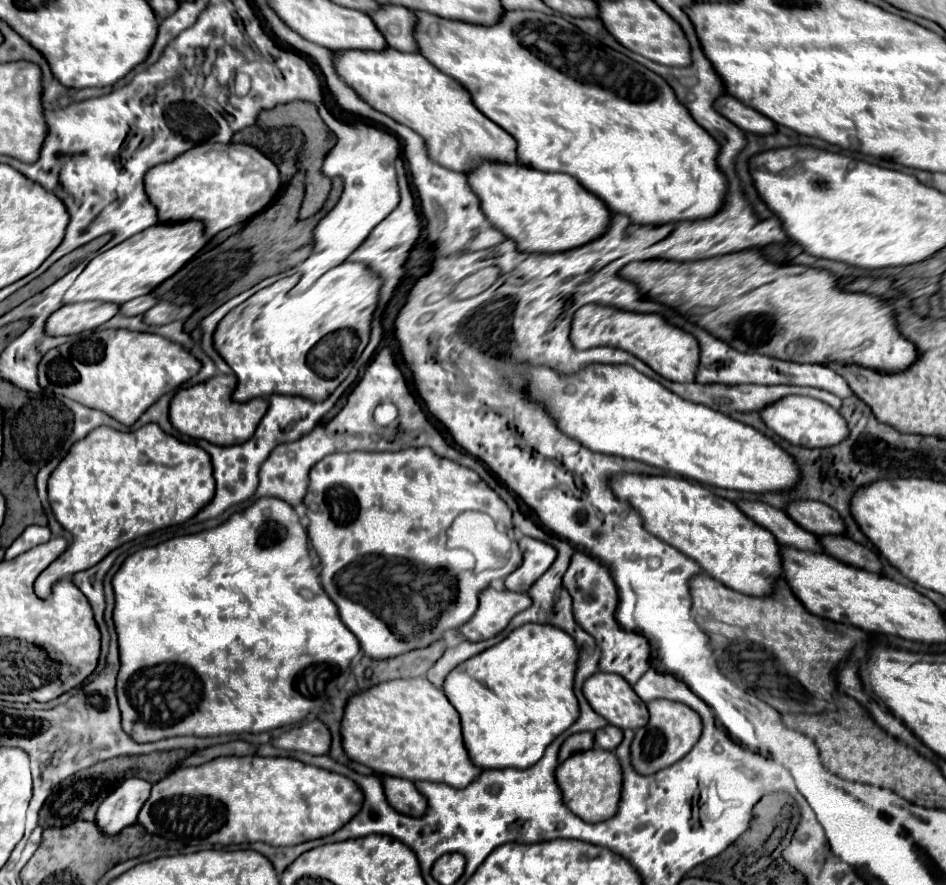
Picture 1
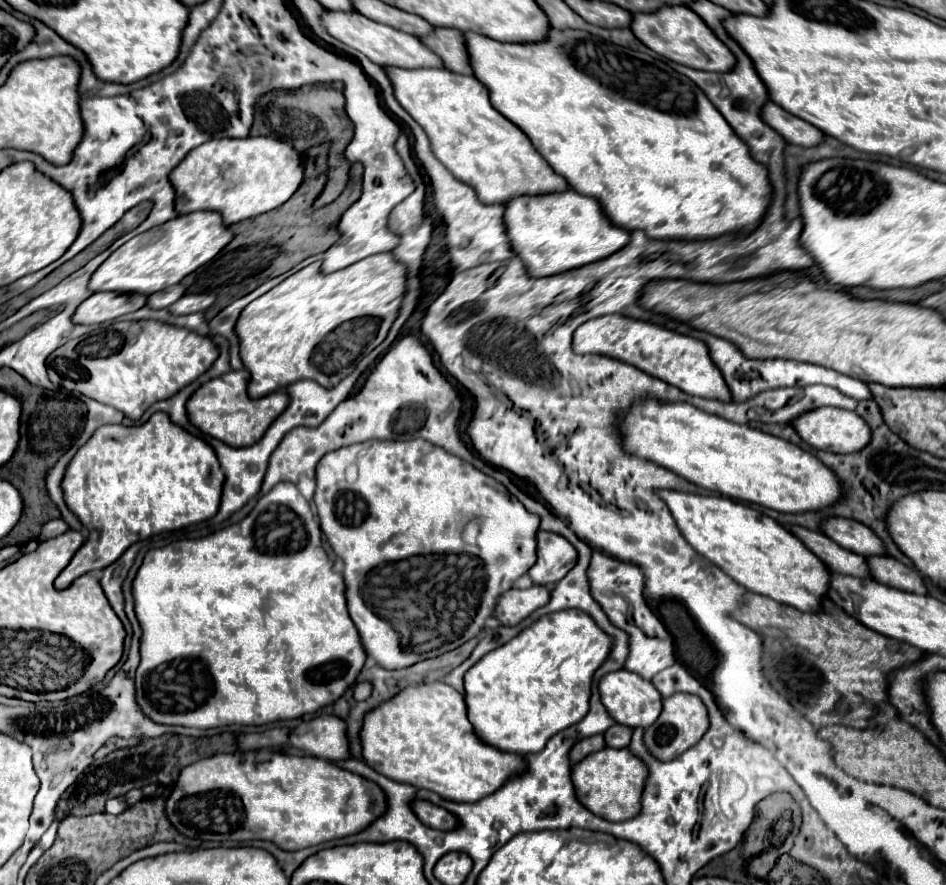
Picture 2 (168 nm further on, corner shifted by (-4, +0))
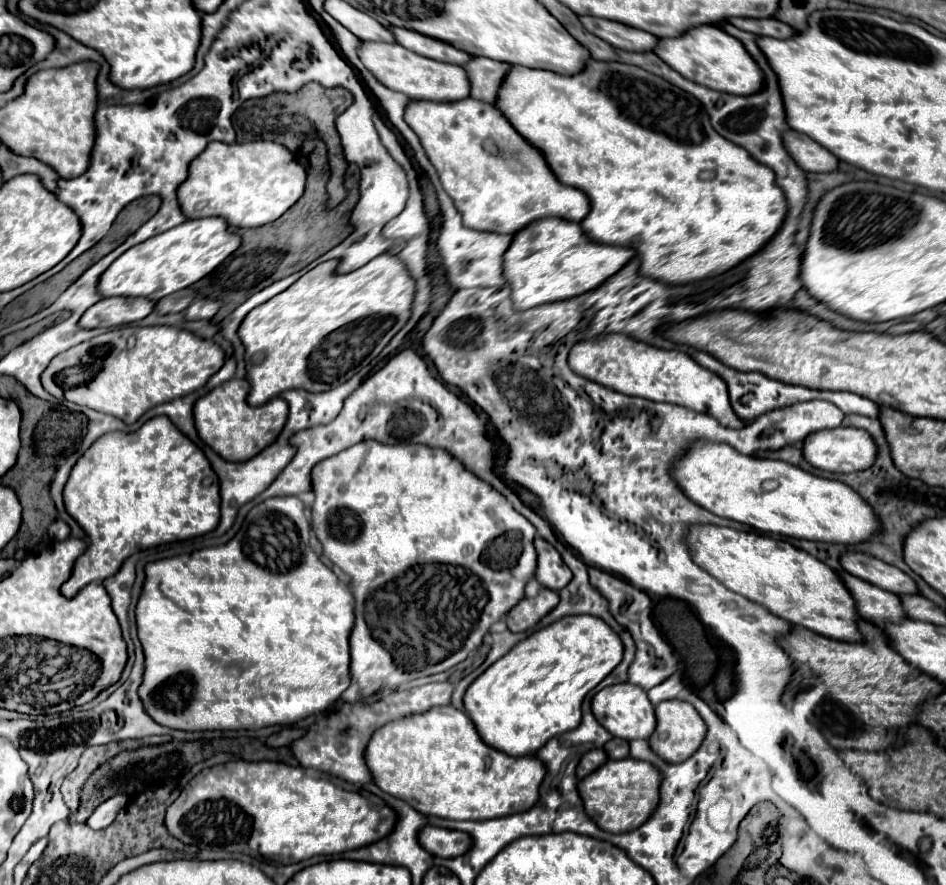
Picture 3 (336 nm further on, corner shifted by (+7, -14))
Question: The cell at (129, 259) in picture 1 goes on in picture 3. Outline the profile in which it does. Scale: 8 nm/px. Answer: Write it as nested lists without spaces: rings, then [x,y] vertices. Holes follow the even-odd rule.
[[[201,218],[201,220],[185,220],[183,224],[153,236],[127,252],[123,252],[103,274],[99,280],[99,294],[107,296],[133,296],[133,298],[149,298],[153,302],[191,286],[193,282],[207,276],[213,268],[217,268],[231,252],[235,252],[241,244],[241,238],[229,232],[227,222],[223,218]]]

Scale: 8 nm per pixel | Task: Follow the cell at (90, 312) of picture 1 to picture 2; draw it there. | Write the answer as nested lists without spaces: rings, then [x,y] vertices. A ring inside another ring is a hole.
[[[96,292],[84,300],[76,314],[76,324],[102,324],[124,314],[130,314],[146,304],[146,294],[118,294],[118,292]]]

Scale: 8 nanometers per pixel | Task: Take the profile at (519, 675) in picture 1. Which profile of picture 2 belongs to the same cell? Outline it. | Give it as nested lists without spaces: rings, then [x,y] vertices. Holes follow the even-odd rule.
[[[572,608],[542,616],[530,628],[524,628],[516,638],[486,654],[466,672],[464,688],[468,718],[478,736],[504,752],[516,752],[520,756],[540,752],[556,732],[580,722],[586,716],[592,694],[592,676],[606,662],[610,650],[612,638],[586,612]]]

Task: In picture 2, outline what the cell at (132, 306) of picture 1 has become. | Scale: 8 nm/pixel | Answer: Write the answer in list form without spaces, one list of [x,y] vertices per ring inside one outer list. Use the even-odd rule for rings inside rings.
[[[176,284],[172,288],[164,288],[162,292],[156,292],[152,296],[148,296],[148,306],[150,308],[168,308],[172,306],[178,298],[182,298],[186,292],[184,284]]]

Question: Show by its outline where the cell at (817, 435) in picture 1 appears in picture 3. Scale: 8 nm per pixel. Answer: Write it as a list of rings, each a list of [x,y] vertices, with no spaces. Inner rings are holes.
[[[839,426],[839,428],[819,430],[819,432],[809,434],[809,438],[805,438],[805,442],[803,442],[803,456],[811,466],[825,470],[825,472],[837,472],[837,474],[859,472],[859,470],[869,468],[875,462],[877,446],[869,432],[865,432],[861,428]]]

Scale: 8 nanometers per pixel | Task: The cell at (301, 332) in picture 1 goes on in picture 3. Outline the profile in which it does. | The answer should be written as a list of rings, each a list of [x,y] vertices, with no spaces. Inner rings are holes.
[[[381,254],[359,270],[343,276],[333,274],[335,268],[337,264],[333,260],[317,264],[287,290],[253,308],[241,322],[237,334],[245,346],[247,380],[251,382],[247,402],[251,406],[261,406],[281,392],[293,388],[307,392],[333,390],[335,386],[347,382],[355,372],[365,368],[409,320],[415,282],[397,256]]]

